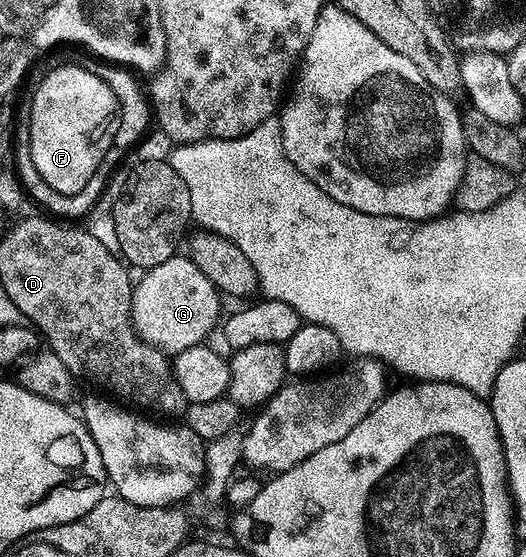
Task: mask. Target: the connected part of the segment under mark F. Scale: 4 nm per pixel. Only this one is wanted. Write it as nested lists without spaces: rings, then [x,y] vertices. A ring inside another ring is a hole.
[[[81,64],[61,65],[53,69],[37,85],[29,105],[31,159],[43,179],[71,196],[83,191],[96,169],[106,164],[109,149],[114,148],[115,131],[119,131],[121,112],[115,91]]]

